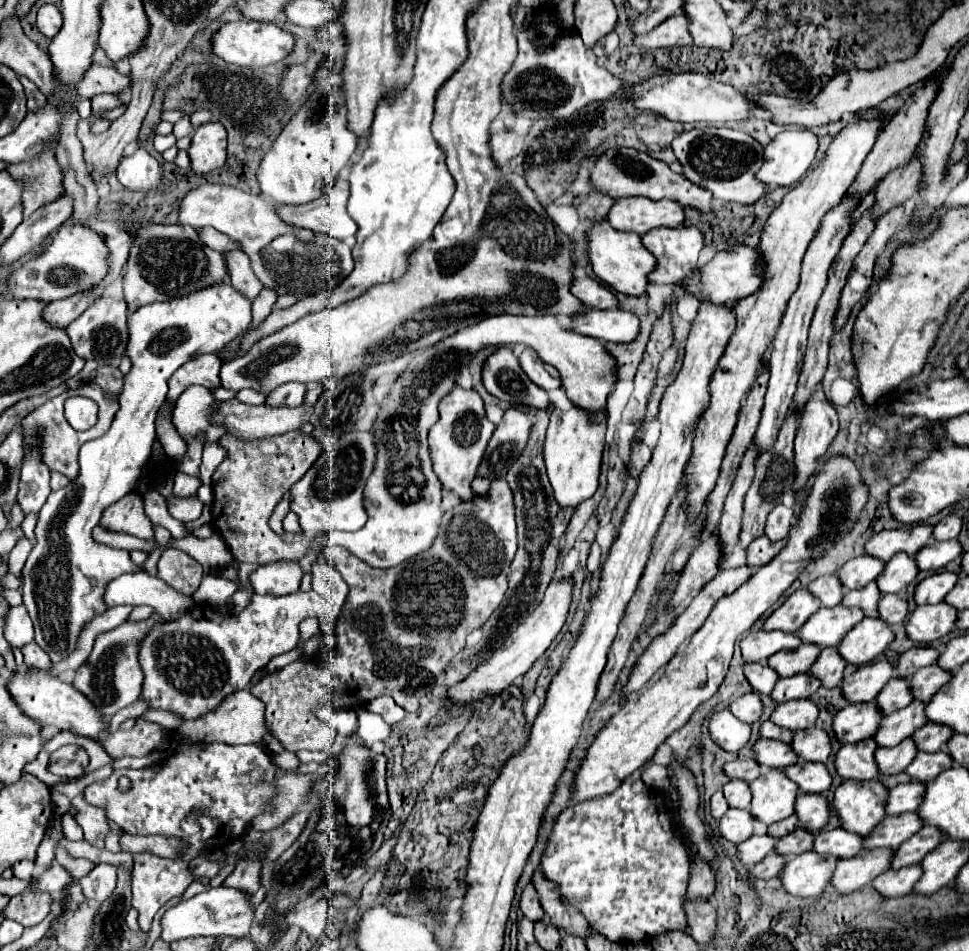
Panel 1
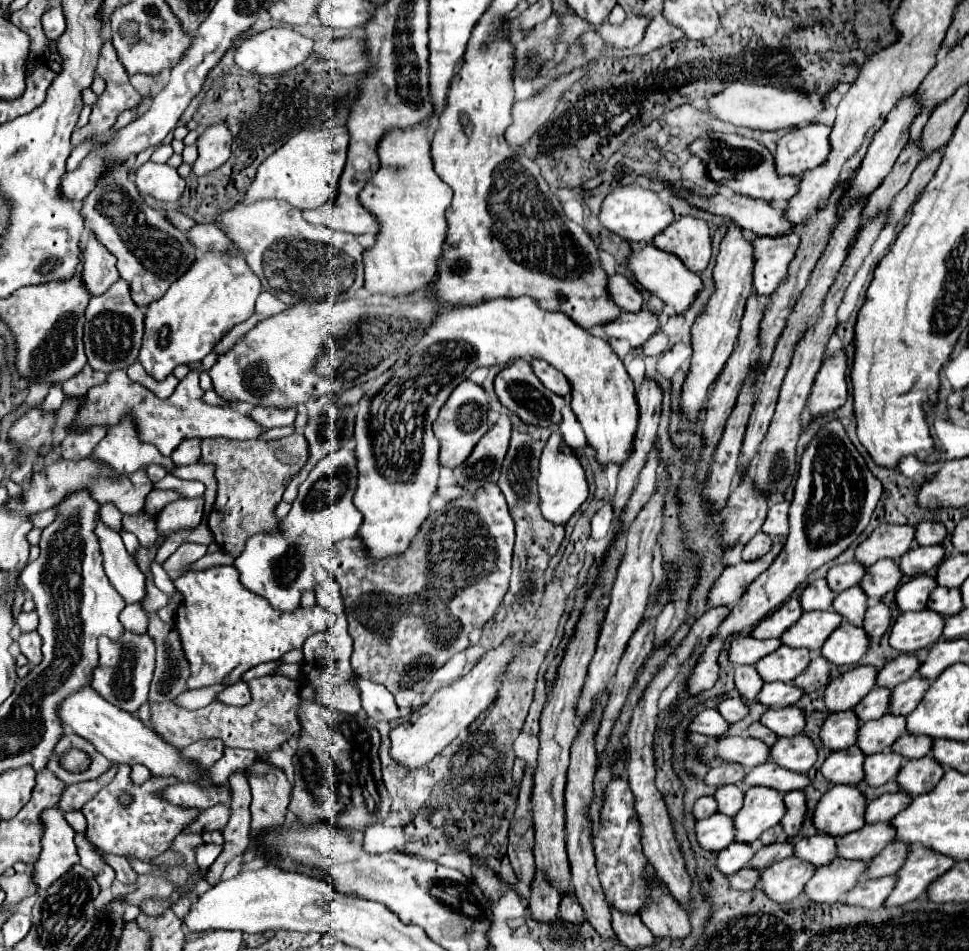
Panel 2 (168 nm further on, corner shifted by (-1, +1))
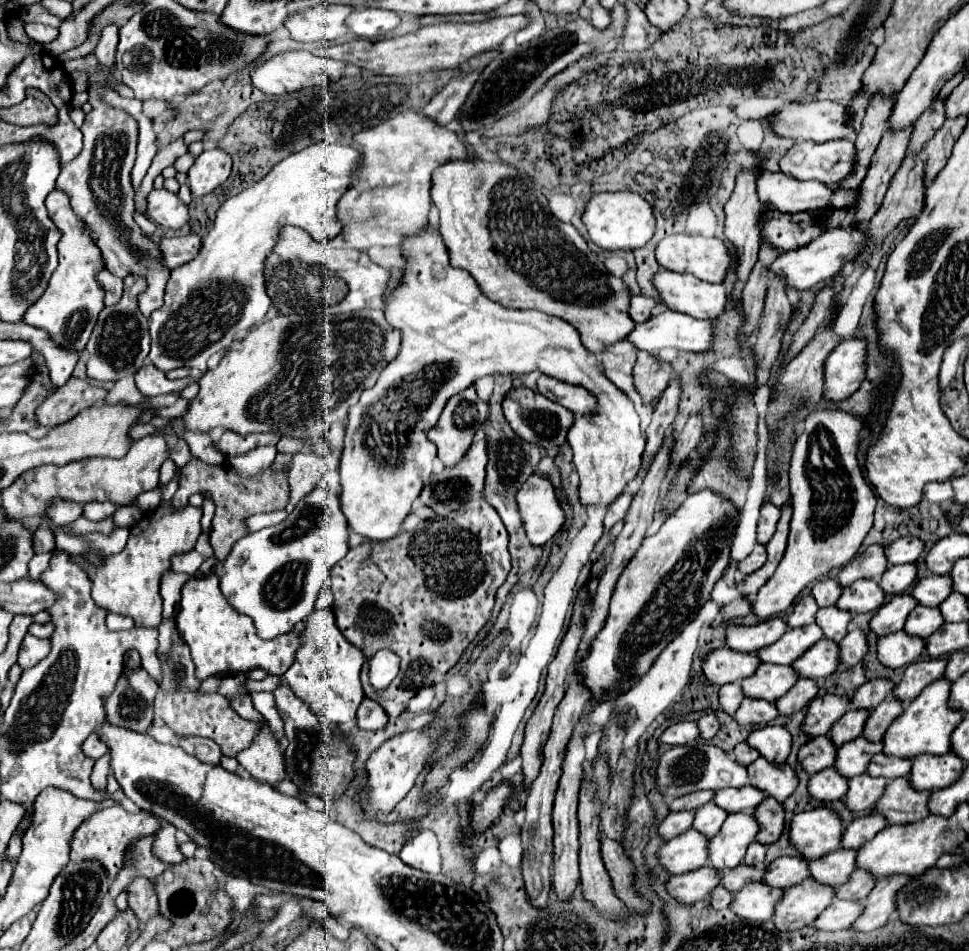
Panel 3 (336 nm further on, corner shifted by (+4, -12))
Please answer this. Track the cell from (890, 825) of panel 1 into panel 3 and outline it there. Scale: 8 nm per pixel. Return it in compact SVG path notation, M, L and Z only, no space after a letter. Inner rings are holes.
M841 848L837 852L825 854L823 858L809 860L809 876L817 884L837 888L855 870L855 854L857 854L855 850L843 850Z

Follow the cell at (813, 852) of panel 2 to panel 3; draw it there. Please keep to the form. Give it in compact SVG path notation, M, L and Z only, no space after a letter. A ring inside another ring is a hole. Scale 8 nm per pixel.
M783 856L783 858L777 858L769 864L761 882L769 884L771 888L787 888L787 886L799 884L805 878L809 878L807 860L805 858Z

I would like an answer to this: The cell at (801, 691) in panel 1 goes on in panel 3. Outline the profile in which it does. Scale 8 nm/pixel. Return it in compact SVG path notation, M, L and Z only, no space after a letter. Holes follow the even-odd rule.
M743 698L737 712L733 714L733 720L739 726L763 726L769 724L773 718L777 718L777 708L775 704L767 702L767 700L755 700L755 698Z

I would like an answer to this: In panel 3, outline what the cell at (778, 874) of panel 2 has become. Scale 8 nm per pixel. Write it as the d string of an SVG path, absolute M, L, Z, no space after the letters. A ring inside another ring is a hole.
M751 882L751 884L745 884L745 888L731 894L733 900L729 908L745 920L765 922L765 920L771 920L775 904L779 902L781 894L783 894L781 890L769 888L761 882Z

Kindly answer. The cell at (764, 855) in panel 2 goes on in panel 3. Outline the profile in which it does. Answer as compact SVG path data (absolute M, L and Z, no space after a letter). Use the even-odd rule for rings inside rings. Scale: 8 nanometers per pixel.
M739 864L737 868L733 868L733 870L729 870L729 872L723 874L721 886L727 888L727 890L731 890L731 892L735 892L735 890L743 888L743 886L749 884L749 882L761 880L763 874L765 874L763 870L757 870L757 868L747 866L747 864Z

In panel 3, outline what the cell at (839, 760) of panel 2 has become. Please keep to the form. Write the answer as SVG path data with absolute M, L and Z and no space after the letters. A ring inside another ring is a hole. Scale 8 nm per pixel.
M825 768L815 776L811 776L807 790L809 790L809 796L817 802L839 800L847 792L847 778L837 774L835 768Z

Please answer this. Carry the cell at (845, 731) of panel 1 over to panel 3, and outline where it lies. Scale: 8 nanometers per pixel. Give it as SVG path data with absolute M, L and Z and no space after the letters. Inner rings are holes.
M817 736L817 738L809 740L805 746L801 746L797 758L809 776L813 776L825 768L831 768L835 764L837 748L833 748L833 746L835 744L831 742L829 736Z

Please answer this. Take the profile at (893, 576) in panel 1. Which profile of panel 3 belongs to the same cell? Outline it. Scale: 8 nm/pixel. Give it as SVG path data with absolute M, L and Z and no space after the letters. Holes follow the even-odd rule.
M857 580L855 584L843 588L841 598L837 600L837 608L847 610L851 614L857 612L875 612L883 606L885 594L873 580Z

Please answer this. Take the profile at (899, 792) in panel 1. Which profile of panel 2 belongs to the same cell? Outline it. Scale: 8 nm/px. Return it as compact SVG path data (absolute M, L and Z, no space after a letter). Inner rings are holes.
M896 791L896 793L884 793L882 797L874 799L868 803L866 809L866 823L878 823L878 821L890 821L894 819L894 815L898 815L900 811L904 811L904 807L910 805L910 795L906 795L904 791Z

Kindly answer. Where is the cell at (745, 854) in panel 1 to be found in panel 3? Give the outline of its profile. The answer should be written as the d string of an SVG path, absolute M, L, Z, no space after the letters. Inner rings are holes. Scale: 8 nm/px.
M703 866L699 870L687 872L687 874L679 874L679 876L671 876L665 884L669 896L673 900L677 900L683 906L695 904L699 900L705 900L709 896L709 892L719 886L721 876L717 876L717 872L709 866Z

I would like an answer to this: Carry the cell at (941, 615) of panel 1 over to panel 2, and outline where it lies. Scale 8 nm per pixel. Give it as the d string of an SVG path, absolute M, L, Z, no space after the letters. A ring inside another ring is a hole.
M932 609L902 613L892 627L890 645L902 653L930 647L940 639L944 621L944 615L938 615L938 611Z

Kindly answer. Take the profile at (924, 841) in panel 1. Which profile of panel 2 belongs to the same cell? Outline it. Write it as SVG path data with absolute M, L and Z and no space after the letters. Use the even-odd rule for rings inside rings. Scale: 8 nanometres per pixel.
M892 841L890 845L884 847L880 855L876 855L870 861L870 869L866 871L866 877L884 877L884 875L896 875L898 867L906 861L906 855L910 853L910 847L906 843L896 843Z

